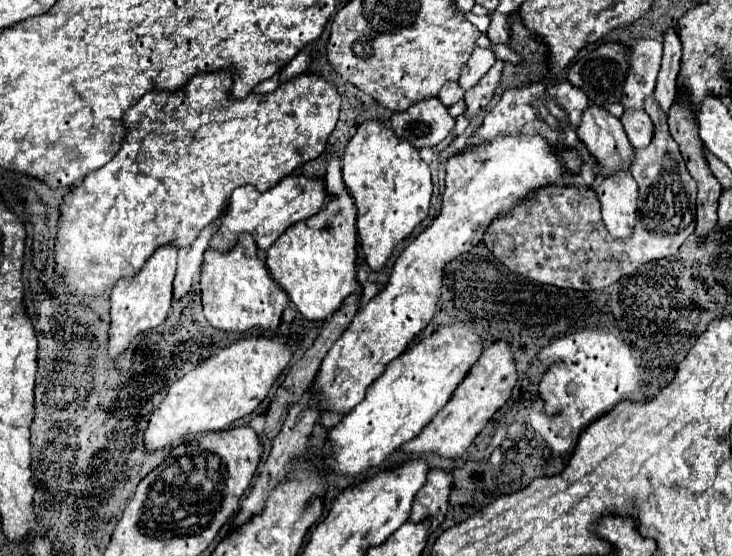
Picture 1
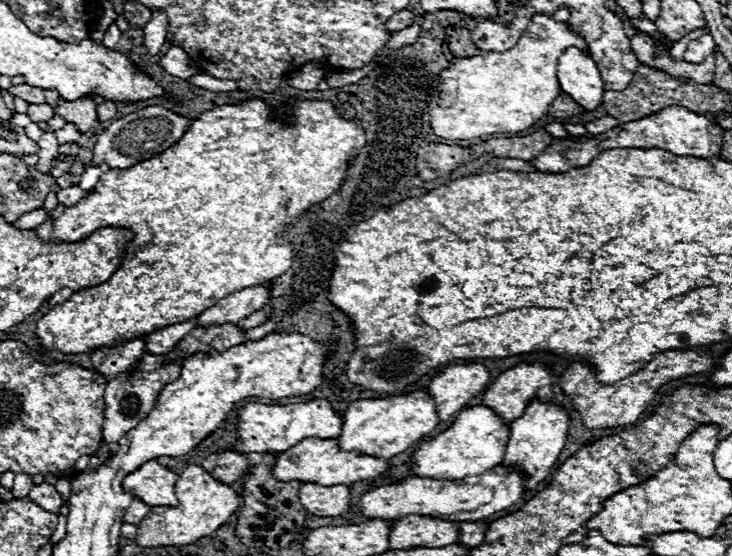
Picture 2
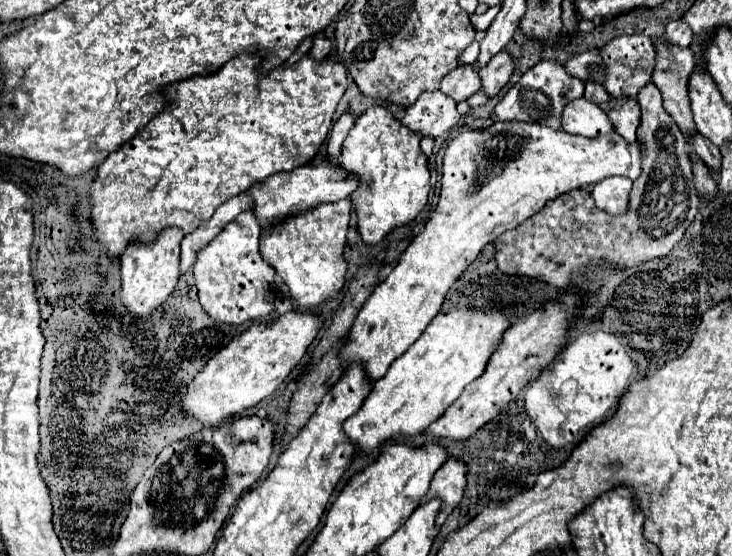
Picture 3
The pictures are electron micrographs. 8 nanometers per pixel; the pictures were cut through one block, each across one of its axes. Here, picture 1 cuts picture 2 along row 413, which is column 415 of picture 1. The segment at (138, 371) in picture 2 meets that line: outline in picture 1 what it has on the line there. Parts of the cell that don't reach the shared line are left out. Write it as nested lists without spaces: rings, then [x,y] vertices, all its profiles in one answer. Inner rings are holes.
[[[424,98],[422,102],[414,104],[412,108],[404,110],[404,112],[396,112],[390,118],[390,128],[406,142],[410,142],[416,150],[422,150],[426,146],[436,146],[440,144],[454,128],[454,118],[448,116],[446,106],[438,100],[438,98]]]

